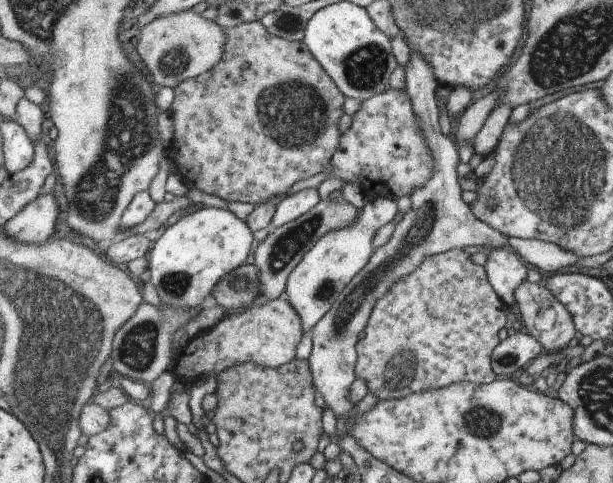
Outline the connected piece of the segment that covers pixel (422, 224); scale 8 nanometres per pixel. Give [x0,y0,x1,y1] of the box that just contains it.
[307,49,507,422]

